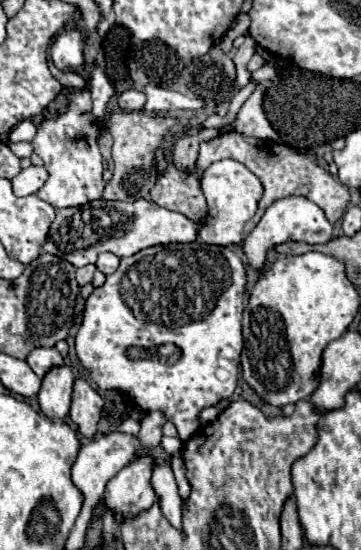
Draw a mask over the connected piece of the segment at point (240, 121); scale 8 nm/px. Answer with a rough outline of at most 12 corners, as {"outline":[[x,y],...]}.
{"outline":[[256,85],[234,129],[258,139],[282,139],[264,115],[264,87]]}

